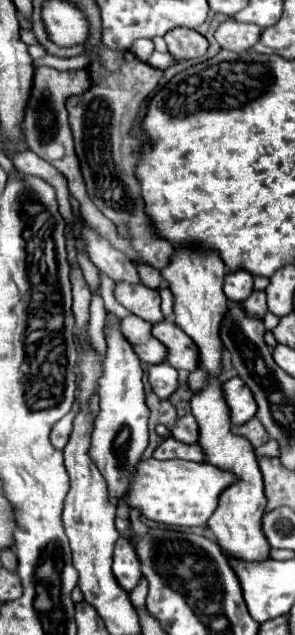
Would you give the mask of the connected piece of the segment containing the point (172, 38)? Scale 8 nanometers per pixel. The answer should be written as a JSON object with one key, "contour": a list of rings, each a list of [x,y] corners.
{"contour":[[[191,28],[169,30],[165,34],[165,42],[167,42],[169,52],[177,60],[199,58],[199,56],[203,56],[207,52],[207,46],[209,46],[209,42],[205,40],[205,36],[201,36],[197,30],[191,30]]]}

